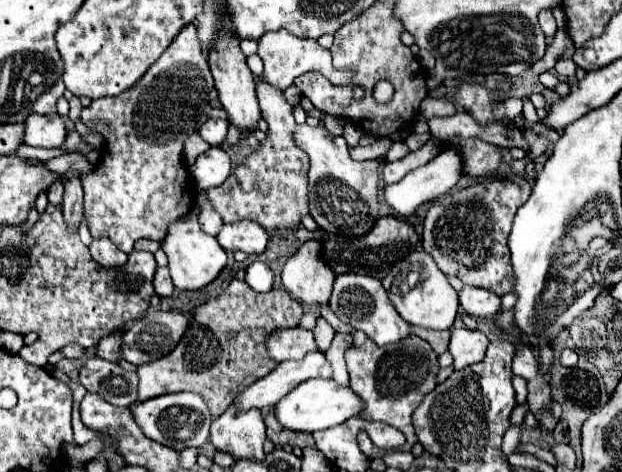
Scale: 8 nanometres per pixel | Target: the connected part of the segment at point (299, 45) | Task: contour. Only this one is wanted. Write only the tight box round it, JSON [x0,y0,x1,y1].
[259,30,353,90]

